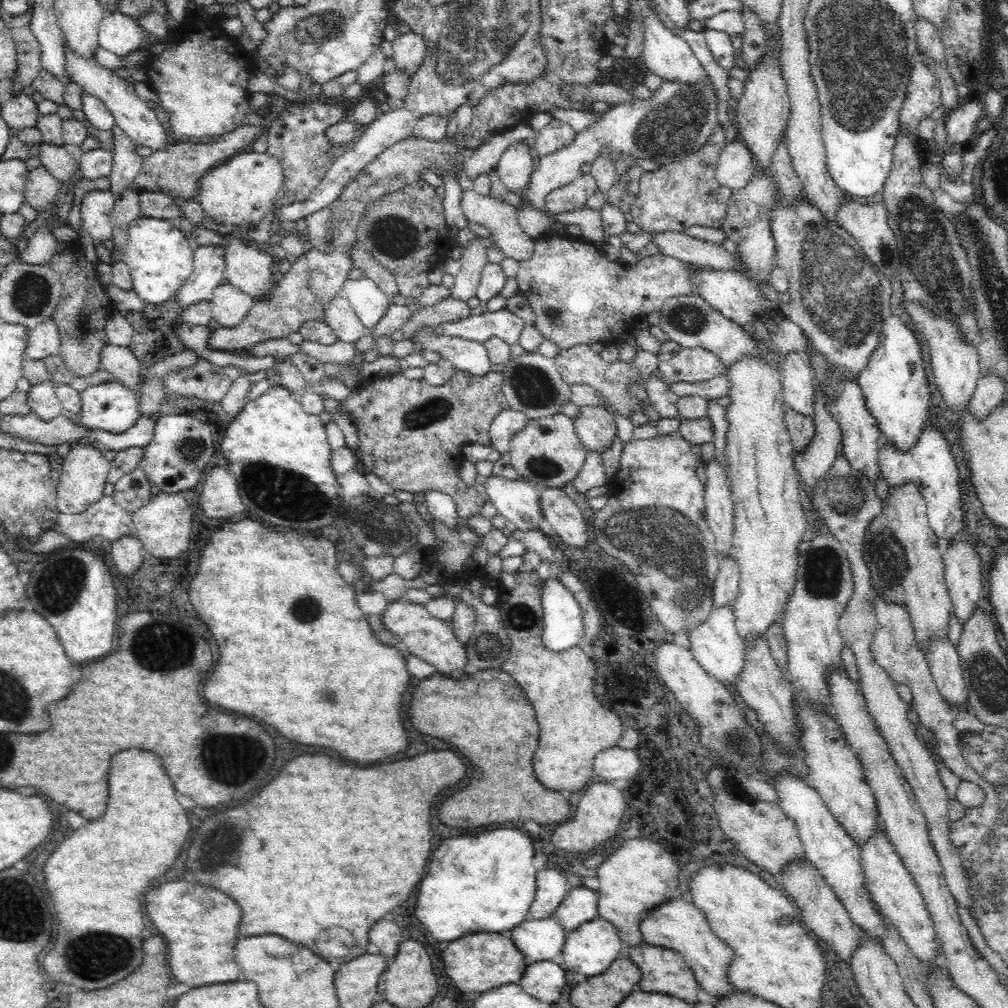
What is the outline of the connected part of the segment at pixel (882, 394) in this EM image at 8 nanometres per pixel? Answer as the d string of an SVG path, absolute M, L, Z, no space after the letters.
M896 316L886 317L881 327L879 344L856 378L868 412L876 419L882 442L895 445L900 450L911 449L924 428L930 401L924 360L916 334Z

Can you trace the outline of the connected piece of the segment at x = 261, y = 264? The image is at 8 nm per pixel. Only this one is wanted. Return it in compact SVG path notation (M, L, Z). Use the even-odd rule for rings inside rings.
M194 226L194 232L198 234L198 246L211 246L215 244L217 247L225 247L225 273L226 280L240 291L248 293L252 297L253 303L263 303L269 292L275 287L271 266L273 264L272 257L258 251L251 243L247 243L238 237L238 242L232 242L233 238L226 238L226 235L210 232L206 228L198 228Z

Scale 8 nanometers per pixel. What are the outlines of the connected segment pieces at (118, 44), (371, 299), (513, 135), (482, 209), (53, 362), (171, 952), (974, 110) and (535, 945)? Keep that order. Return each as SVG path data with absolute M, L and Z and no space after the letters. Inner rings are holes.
M120 11L105 14L99 26L98 46L116 56L127 56L138 46L142 48L144 43L157 41L150 32L140 28L135 18Z
M362 276L357 280L346 279L341 294L348 299L348 302L356 313L357 318L368 333L371 333L372 330L380 324L380 320L384 317L384 313L389 307L387 294L384 294L384 292L380 290L380 287L377 287L374 284L374 281L370 280L370 278L366 276Z
M526 124L517 125L516 128L494 134L481 146L475 148L470 154L470 158L463 162L463 171L471 181L478 175L495 168L500 160L501 154L512 144L519 141L531 140L535 138L535 133Z
M473 189L463 191L461 207L467 220L480 224L480 226L484 226L484 228L489 230L489 238L494 243L494 246L503 252L504 257L522 261L528 260L532 256L534 252L534 238L524 233L519 225L516 207L508 202L489 196L482 196Z
M53 355L47 357L43 360L45 362L46 368L51 376L51 381L54 384L66 384L79 392L84 391L90 386L97 386L98 384L103 384L108 380L114 380L109 374L105 378L105 372L102 368L87 377L79 377L75 375L66 365L63 359L59 355Z
M180 880L154 888L146 896L146 912L168 942L168 964L178 982L206 986L238 980L240 967L234 960L234 946L240 908L234 900L214 888L204 888L200 884L188 884Z
M968 99L965 104L947 112L945 122L946 145L961 147L970 140L976 131L976 123L980 119L983 105L979 101Z
M554 916L542 920L527 918L507 933L523 953L527 964L552 960L563 951L567 931Z

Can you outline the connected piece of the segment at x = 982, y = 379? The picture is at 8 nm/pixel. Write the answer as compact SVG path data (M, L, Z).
M989 371L980 374L976 389L969 401L969 410L976 418L978 416L982 418L990 410L994 410L994 406L1003 402L1005 394L1006 385L997 374Z

